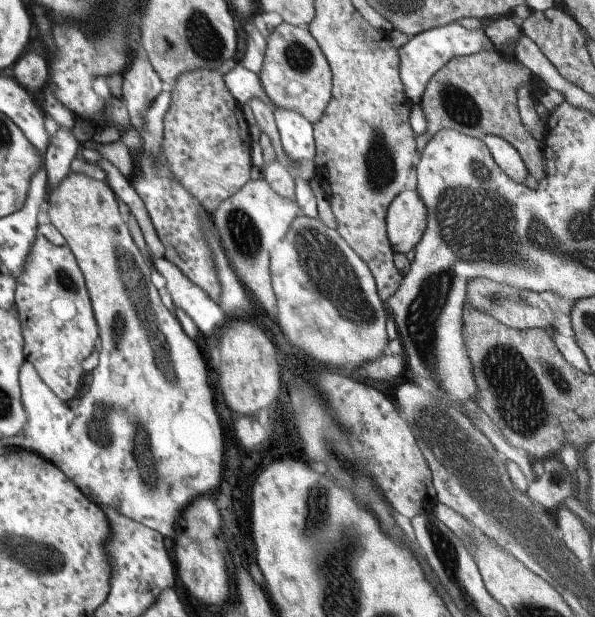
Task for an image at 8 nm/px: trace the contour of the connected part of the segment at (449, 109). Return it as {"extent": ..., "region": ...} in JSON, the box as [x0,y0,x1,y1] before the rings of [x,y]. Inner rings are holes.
{"extent":[414,50,547,181],"region":[[[481,50],[473,55],[451,58],[424,85],[418,105],[426,121],[423,134],[414,136],[416,150],[421,151],[437,130],[452,129],[466,136],[482,139],[489,133],[502,137],[521,156],[528,174],[537,181],[547,172],[541,142],[533,139],[521,123],[517,104],[517,86],[531,82],[531,73],[524,66],[503,59],[501,53]]]}

